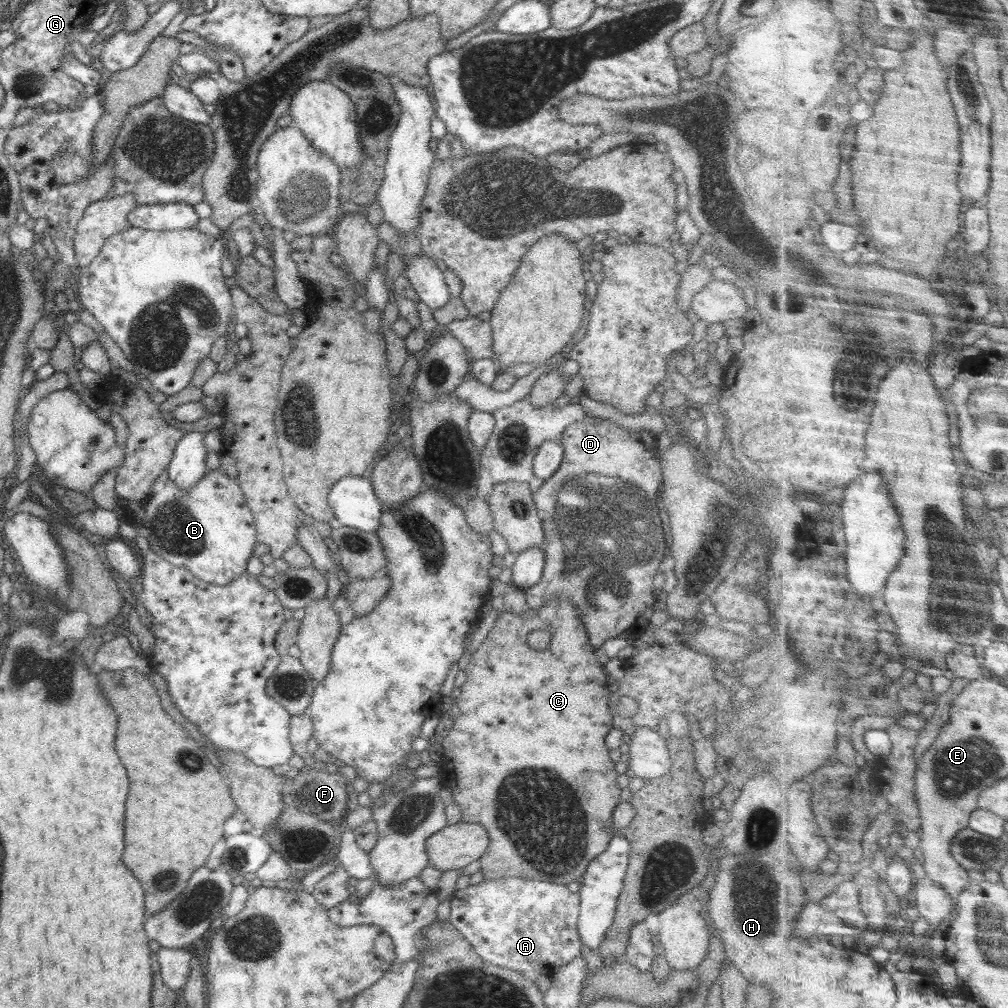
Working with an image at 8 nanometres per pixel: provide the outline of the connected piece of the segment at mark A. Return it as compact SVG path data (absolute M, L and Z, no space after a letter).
M525 878L484 880L477 885L457 889L450 897L451 915L447 921L456 927L484 962L533 978L541 974L552 977L580 955L583 946L577 929L580 897L565 884Z

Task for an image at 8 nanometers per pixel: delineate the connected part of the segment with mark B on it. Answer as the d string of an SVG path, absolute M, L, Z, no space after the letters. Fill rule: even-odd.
M209 469L189 490L181 491L168 479L160 492L152 493L142 502L148 524L148 544L163 560L183 567L193 576L209 584L225 586L247 573L247 564L257 543L255 520L237 480L230 479L222 469Z

